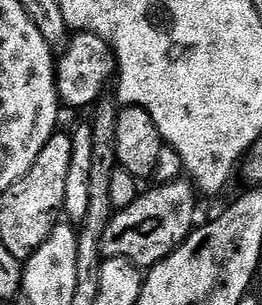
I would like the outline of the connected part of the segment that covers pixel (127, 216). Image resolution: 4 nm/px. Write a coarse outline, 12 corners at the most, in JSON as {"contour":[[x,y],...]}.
{"contour":[[178,179],[138,192],[103,231],[105,257],[142,267],[195,228],[198,190]]}

